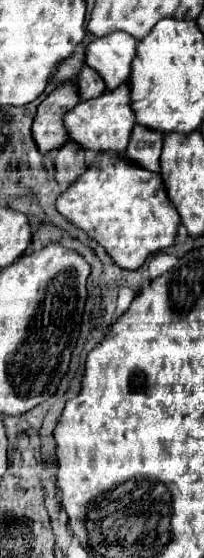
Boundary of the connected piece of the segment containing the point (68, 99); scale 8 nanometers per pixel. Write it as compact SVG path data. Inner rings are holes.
M70 82L60 84L54 92L46 96L46 100L40 102L38 112L32 122L32 138L40 152L52 152L66 144L68 136L64 134L62 118L68 110L72 110L80 102L76 94L76 86Z

